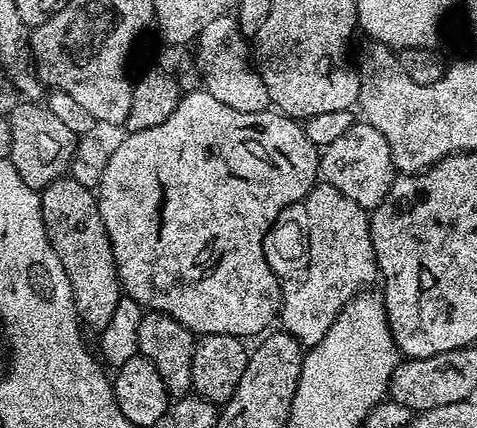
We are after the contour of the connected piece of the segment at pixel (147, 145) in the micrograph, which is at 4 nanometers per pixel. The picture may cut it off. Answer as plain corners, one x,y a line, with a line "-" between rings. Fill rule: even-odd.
205,91
198,92
184,92
177,103
177,111
173,111
173,115
165,119
165,123
157,123
157,127
149,127
145,131
127,133
124,141
111,149
109,167
105,167
105,176
101,178
97,190
101,219
105,223
105,231
113,247
115,270
119,276
122,292
126,296
128,293
137,304
144,305
142,307
144,310
169,315
196,335
212,333
233,335
240,339
255,336
258,338
274,326
271,324
276,324
279,306
283,304
283,292
279,289
279,280
265,259
263,246
265,235
273,227
277,215
281,215
285,207
297,203
320,180
321,149
311,142
309,135
305,135
302,124
294,117
287,117
278,111
266,113
233,111
233,107
225,107
225,103
213,99
213,95

